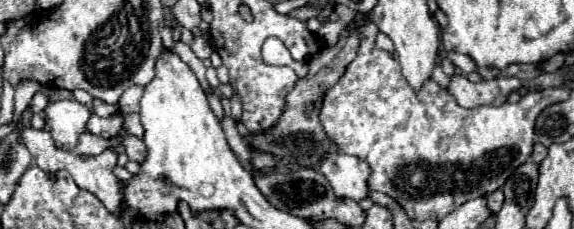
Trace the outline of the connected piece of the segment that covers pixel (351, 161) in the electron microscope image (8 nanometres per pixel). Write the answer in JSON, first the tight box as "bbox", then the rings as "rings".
{"bbox":[319,152,371,200],"rings":[[[331,152],[319,164],[319,172],[329,180],[335,196],[339,196],[339,198],[361,200],[369,192],[367,178],[369,178],[371,170],[357,156]]]}

